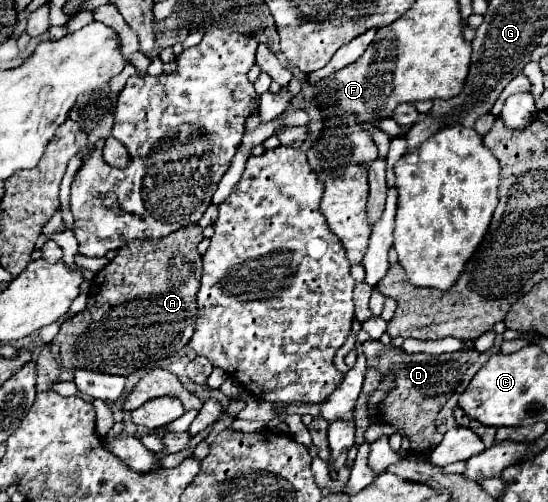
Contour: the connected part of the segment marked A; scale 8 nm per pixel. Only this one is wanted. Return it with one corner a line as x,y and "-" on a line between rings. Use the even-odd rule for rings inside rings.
188,225
180,231
174,231
166,239
132,241
120,247
118,255
94,277
86,309
76,317
68,319
54,337
54,345
60,347
62,367
82,367
126,377
138,369
148,369
156,361
166,359
178,353
184,345
188,345
198,315
196,293
202,275
202,255
198,253
198,243
202,239
202,227

